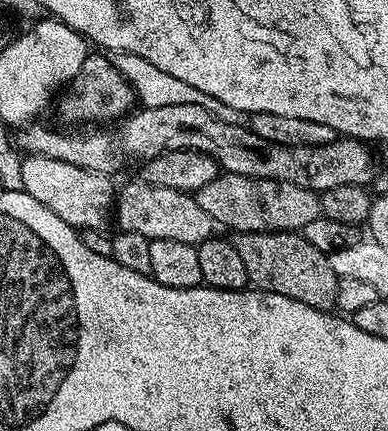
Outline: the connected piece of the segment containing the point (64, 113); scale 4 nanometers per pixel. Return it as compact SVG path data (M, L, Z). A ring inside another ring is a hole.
M91 53L83 61L79 73L75 73L75 77L60 92L55 108L62 124L105 125L120 120L134 110L133 86L125 80L124 70L109 59L112 58L108 54Z

